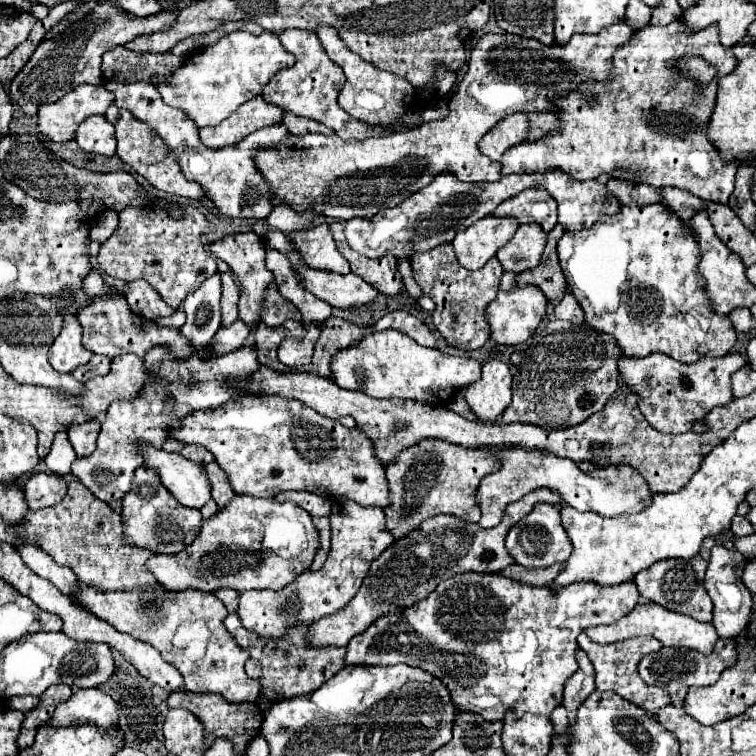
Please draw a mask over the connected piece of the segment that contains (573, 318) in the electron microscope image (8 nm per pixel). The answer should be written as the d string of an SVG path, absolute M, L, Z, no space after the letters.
M570 291L564 293L564 297L556 303L554 311L548 315L550 319L564 319L564 321L570 321L574 325L580 325L584 323L584 313L578 305L578 301L574 299L574 295Z

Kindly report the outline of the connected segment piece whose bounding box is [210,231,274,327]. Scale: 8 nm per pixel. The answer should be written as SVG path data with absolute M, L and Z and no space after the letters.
M250 231L250 233L240 233L240 235L228 235L220 241L214 241L210 245L210 251L216 259L226 261L230 265L232 273L236 275L236 281L240 287L240 319L250 327L258 325L260 317L262 317L262 305L264 305L266 289L274 281L274 275L264 265L266 245L262 243L262 239L254 231Z

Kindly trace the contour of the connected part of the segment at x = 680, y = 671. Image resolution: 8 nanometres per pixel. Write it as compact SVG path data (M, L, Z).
M718 639L712 653L710 655L702 655L702 653L696 653L696 651L690 651L690 649L672 649L672 647L662 647L658 653L652 653L652 655L646 655L642 661L640 661L640 667L638 667L638 673L642 677L642 681L646 681L648 685L654 685L654 687L662 687L664 691L670 693L672 697L672 703L674 705L682 705L684 699L686 699L686 693L690 687L706 687L706 685L712 685L718 681L720 673L734 665L736 661L736 651L734 651L734 641L732 639Z

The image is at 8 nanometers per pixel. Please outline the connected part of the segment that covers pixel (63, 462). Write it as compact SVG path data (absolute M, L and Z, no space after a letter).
M62 429L62 431L58 433L58 437L54 437L52 449L50 449L50 453L46 455L44 463L46 463L46 467L48 467L52 473L64 477L64 475L70 473L70 465L74 463L74 459L76 459L76 453L74 453L74 449L72 449L72 445L70 445L70 441L68 441L68 437L66 437L66 429Z

